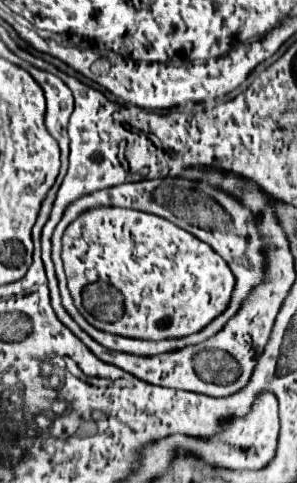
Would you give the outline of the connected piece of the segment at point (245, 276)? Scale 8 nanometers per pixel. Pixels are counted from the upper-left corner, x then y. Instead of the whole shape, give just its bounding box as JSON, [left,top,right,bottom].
[51,178,267,356]

